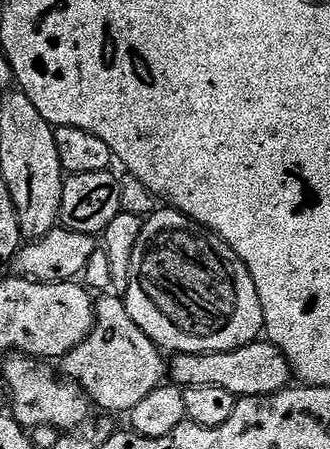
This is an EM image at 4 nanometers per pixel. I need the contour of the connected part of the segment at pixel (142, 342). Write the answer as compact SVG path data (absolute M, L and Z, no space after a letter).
M113 293L102 294L96 300L93 332L60 360L59 367L64 378L76 383L91 400L92 406L102 407L105 413L133 411L147 393L162 386L167 379L167 359L162 348L153 343L135 321L131 321L124 298Z

